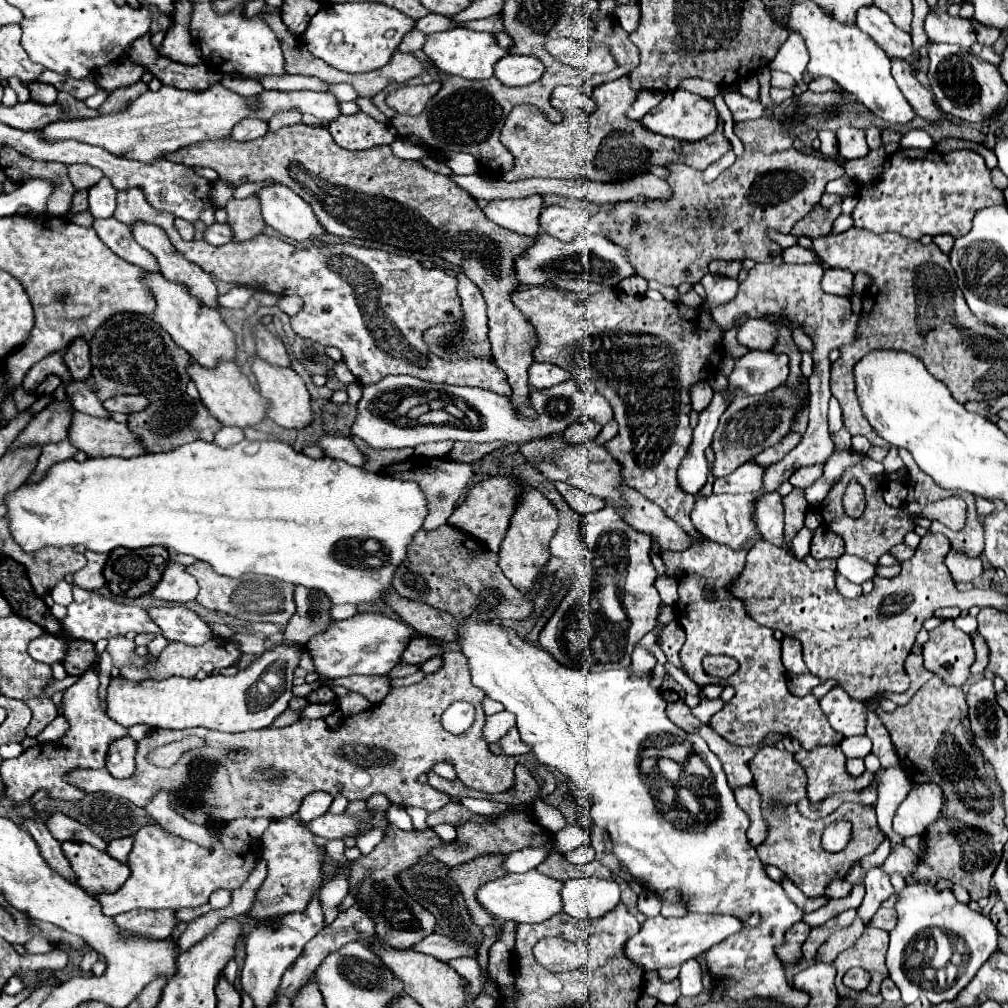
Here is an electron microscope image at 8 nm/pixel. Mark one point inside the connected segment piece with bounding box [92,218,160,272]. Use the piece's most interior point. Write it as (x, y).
(117, 236)

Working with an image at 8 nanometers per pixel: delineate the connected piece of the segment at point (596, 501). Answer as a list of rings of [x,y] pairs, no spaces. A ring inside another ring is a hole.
[[[556,482],[556,488],[564,496],[564,500],[570,504],[570,508],[580,512],[582,516],[586,516],[590,512],[598,512],[606,506],[606,502],[602,498],[592,496],[590,492],[582,490],[582,488],[576,488],[576,486],[570,486],[566,482]]]

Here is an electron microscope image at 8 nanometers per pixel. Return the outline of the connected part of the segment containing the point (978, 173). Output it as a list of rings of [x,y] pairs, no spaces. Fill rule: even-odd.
[[[900,148],[890,154],[884,162],[884,174],[872,188],[860,186],[860,202],[852,212],[854,226],[866,228],[870,232],[896,232],[906,238],[920,240],[924,234],[952,234],[954,238],[964,236],[972,228],[972,218],[978,210],[1004,204],[1004,194],[992,184],[990,168],[986,166],[984,158],[972,150],[952,150],[952,152],[924,152],[924,150],[908,150]]]

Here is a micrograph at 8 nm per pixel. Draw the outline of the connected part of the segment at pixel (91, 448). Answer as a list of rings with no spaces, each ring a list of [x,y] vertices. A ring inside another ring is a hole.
[[[74,414],[74,426],[68,434],[70,442],[88,456],[142,456],[148,454],[138,436],[114,420],[96,420],[88,414]]]

